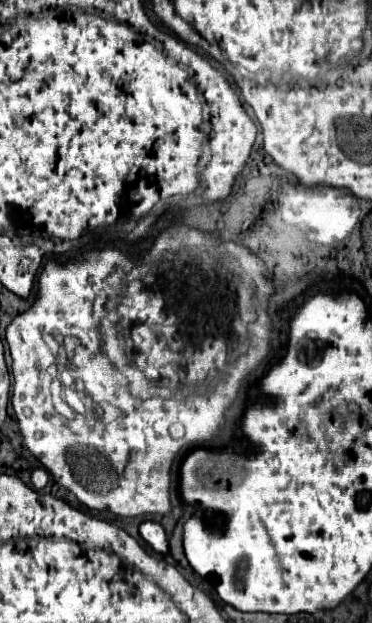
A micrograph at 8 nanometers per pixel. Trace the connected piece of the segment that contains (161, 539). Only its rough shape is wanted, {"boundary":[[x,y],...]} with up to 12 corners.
{"boundary":[[144,521],[142,539],[158,553],[168,553],[166,533],[160,523]]}

